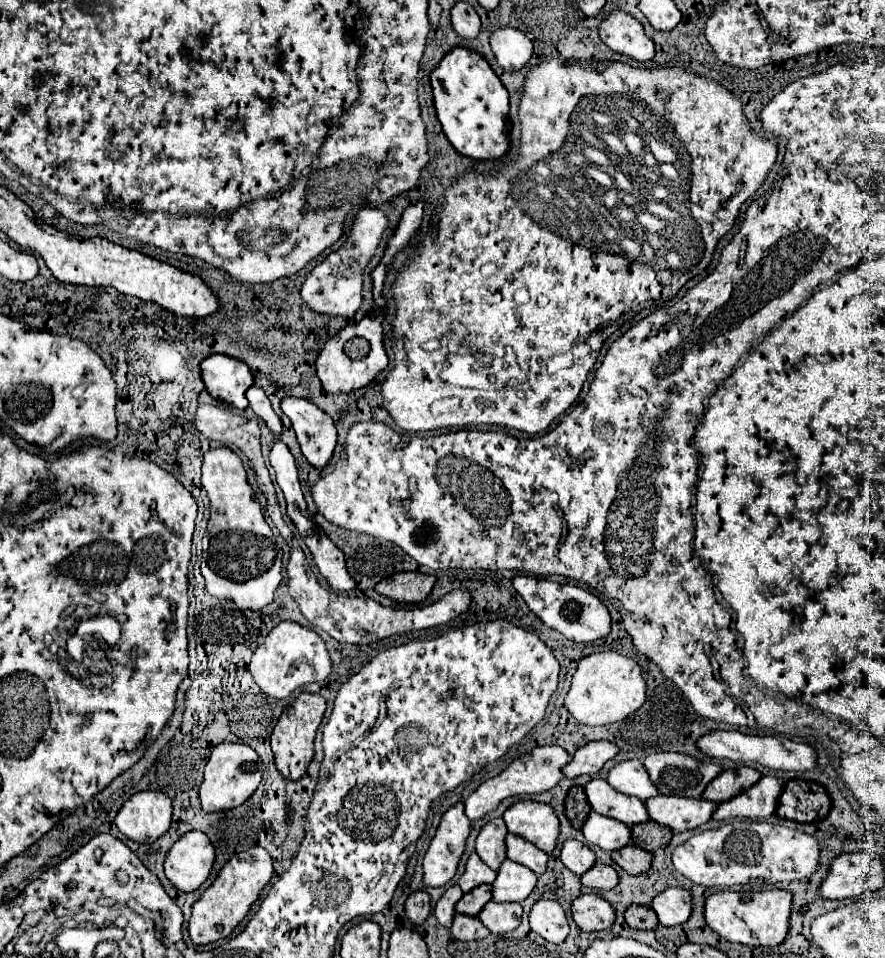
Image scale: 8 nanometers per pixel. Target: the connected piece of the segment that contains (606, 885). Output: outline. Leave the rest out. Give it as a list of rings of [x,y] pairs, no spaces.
[[[596,862],[586,874],[582,874],[582,884],[596,890],[612,890],[618,884],[618,874],[612,866],[604,866]]]

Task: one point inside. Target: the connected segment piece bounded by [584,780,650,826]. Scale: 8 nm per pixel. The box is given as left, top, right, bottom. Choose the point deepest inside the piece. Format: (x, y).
(603, 798)

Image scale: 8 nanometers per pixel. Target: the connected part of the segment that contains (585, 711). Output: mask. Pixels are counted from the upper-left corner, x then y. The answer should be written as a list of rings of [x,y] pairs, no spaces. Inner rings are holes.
[[[598,652],[580,660],[578,670],[572,676],[572,688],[564,700],[570,714],[588,726],[614,724],[636,712],[646,702],[646,680],[642,668],[618,652]]]

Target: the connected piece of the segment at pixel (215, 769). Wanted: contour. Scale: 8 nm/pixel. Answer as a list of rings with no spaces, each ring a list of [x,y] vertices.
[[[218,744],[212,748],[210,760],[204,770],[204,780],[198,790],[202,808],[206,812],[218,812],[218,810],[230,810],[240,804],[244,804],[254,790],[258,788],[262,780],[262,764],[256,750],[252,750],[246,744]]]

